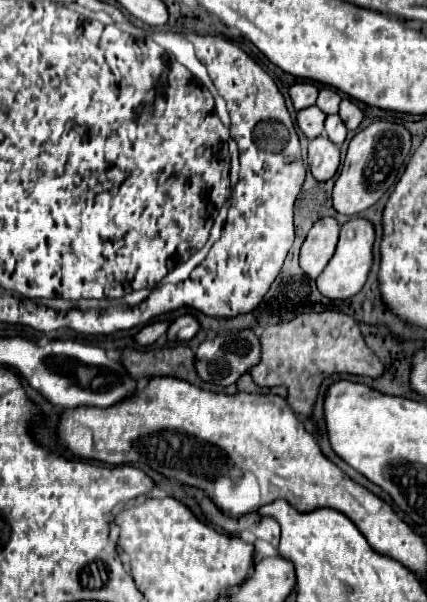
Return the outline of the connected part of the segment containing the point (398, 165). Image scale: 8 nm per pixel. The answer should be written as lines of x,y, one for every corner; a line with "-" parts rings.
375,120
349,142
343,170
333,186
333,208
339,214
355,216
373,206
391,186
397,184
411,154
411,134
401,126
385,120

